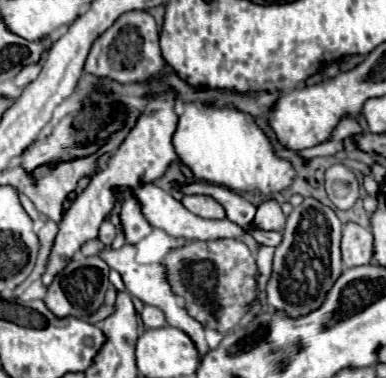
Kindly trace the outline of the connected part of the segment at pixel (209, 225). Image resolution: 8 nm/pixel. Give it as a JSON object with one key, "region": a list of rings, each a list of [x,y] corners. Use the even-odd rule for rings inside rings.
{"region":[[[155,184],[137,186],[133,190],[133,196],[141,202],[143,214],[149,220],[149,224],[155,226],[155,228],[161,228],[161,230],[165,230],[173,236],[187,236],[187,238],[195,238],[195,240],[215,240],[215,238],[239,238],[243,234],[243,228],[239,228],[237,224],[233,224],[227,218],[223,218],[223,220],[205,220],[205,218],[199,218],[199,216],[191,214],[179,200],[175,200],[169,192],[157,188]]]}

